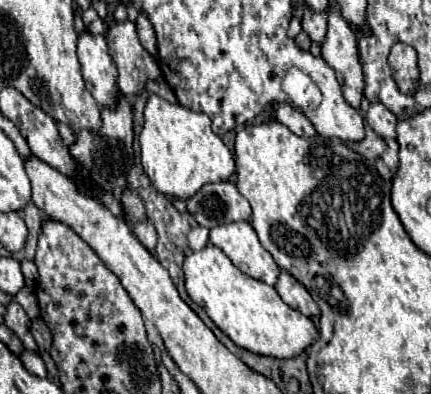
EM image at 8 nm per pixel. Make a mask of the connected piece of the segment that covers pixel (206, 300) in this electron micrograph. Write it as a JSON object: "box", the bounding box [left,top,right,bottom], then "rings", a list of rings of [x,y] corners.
{"box":[184,244,318,358],"rings":[[[214,244],[186,254],[184,276],[188,296],[202,306],[212,322],[240,348],[274,358],[294,358],[318,338],[318,330],[310,318],[284,304],[272,286],[242,274]]]}

